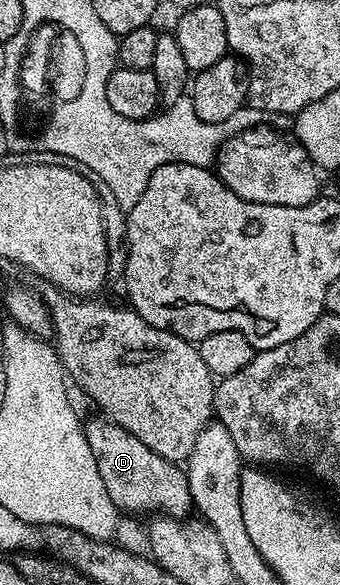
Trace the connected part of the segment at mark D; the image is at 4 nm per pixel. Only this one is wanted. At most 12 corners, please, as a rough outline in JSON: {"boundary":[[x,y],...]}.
{"boundary":[[116,422],[83,431],[124,515],[186,519],[186,473]]}

